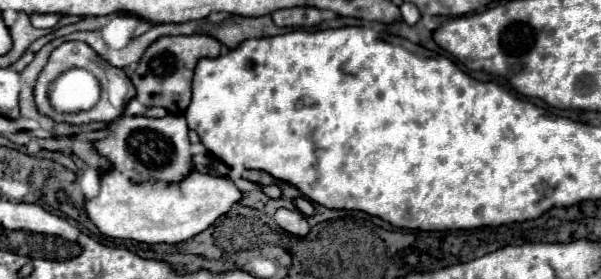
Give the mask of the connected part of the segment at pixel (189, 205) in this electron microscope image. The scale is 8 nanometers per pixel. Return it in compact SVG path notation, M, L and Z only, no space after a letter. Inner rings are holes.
M116 169L100 171L98 177L100 193L92 199L86 199L86 211L100 233L112 239L180 243L208 229L220 215L230 211L232 205L242 199L242 191L230 177L200 171L192 171L184 181L172 185L164 181L134 183Z

